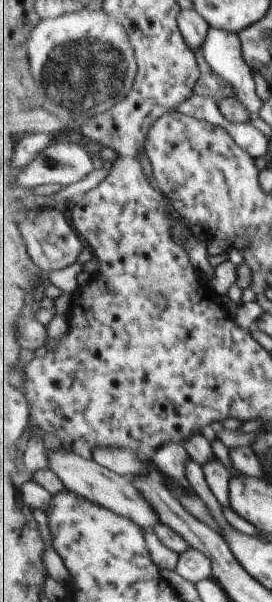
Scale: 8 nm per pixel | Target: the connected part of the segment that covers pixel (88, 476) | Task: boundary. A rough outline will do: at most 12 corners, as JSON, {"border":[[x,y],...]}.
{"border":[[63,448],[48,468],[71,492],[153,531],[160,516],[132,478]]}

